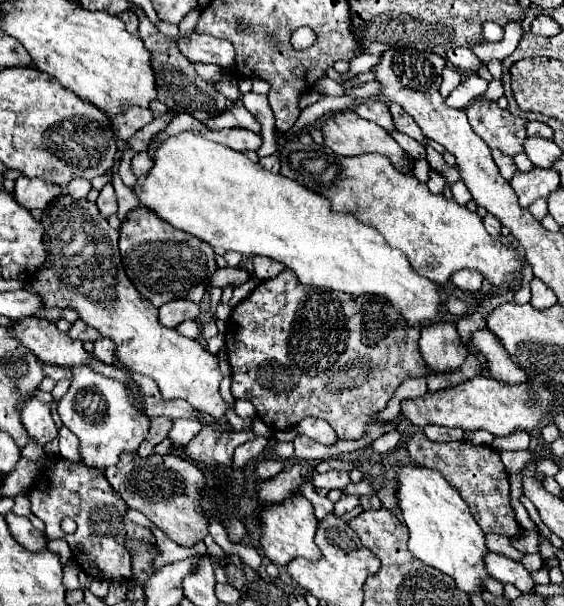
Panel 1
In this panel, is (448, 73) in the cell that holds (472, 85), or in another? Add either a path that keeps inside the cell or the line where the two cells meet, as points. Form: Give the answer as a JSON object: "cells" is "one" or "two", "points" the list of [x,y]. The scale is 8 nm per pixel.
{"cells":"two","points":[[446,98],[461,84],[464,76]]}

